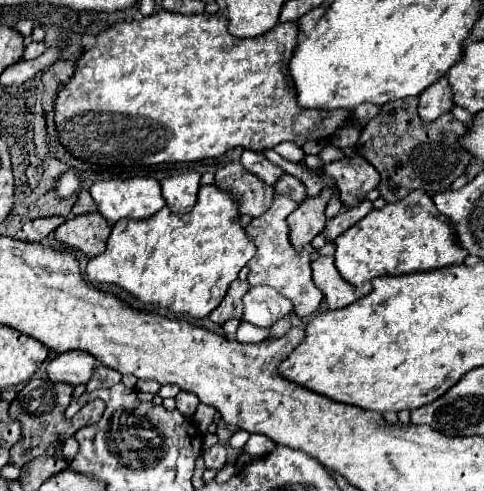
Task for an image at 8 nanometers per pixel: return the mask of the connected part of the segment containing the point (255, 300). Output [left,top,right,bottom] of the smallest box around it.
[242,285,292,327]

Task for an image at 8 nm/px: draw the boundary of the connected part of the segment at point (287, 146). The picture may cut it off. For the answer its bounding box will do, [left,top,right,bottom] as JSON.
[273,142,304,162]

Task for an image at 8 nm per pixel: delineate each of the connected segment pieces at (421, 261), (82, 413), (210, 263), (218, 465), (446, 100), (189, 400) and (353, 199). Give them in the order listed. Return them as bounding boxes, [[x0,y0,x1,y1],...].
[[312,191,468,305],[10,379,104,467],[56,185,256,319],[204,443,226,469],[420,77,454,121],[176,391,198,417],[324,153,380,209]]

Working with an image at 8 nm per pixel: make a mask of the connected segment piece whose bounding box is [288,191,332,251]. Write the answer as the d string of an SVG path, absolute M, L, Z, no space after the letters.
M322 191L318 197L308 197L298 205L296 211L288 215L290 243L296 251L302 251L302 247L310 245L310 241L324 231L326 225L324 207L330 195L332 191Z

